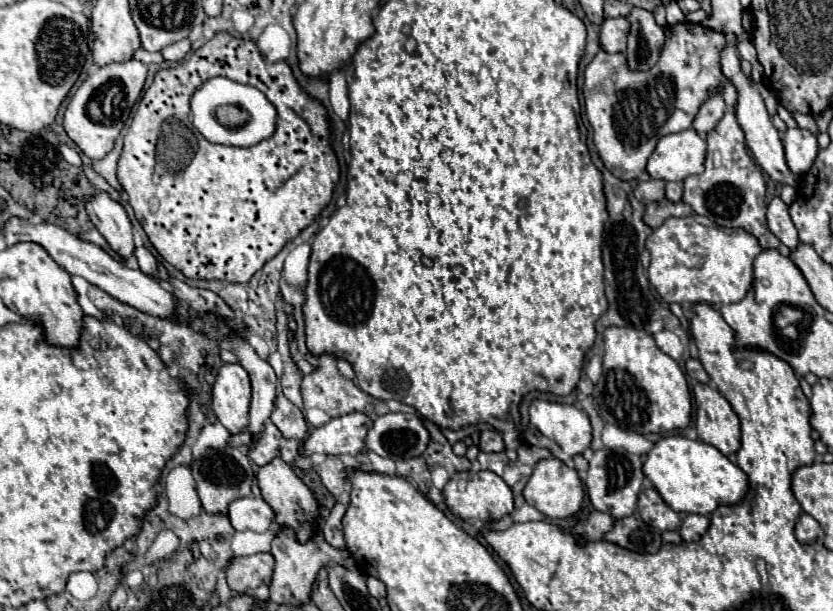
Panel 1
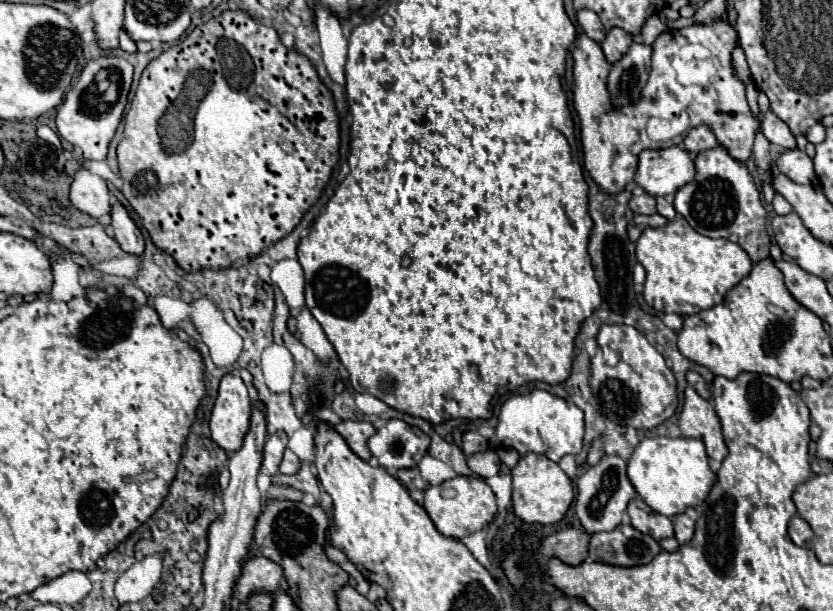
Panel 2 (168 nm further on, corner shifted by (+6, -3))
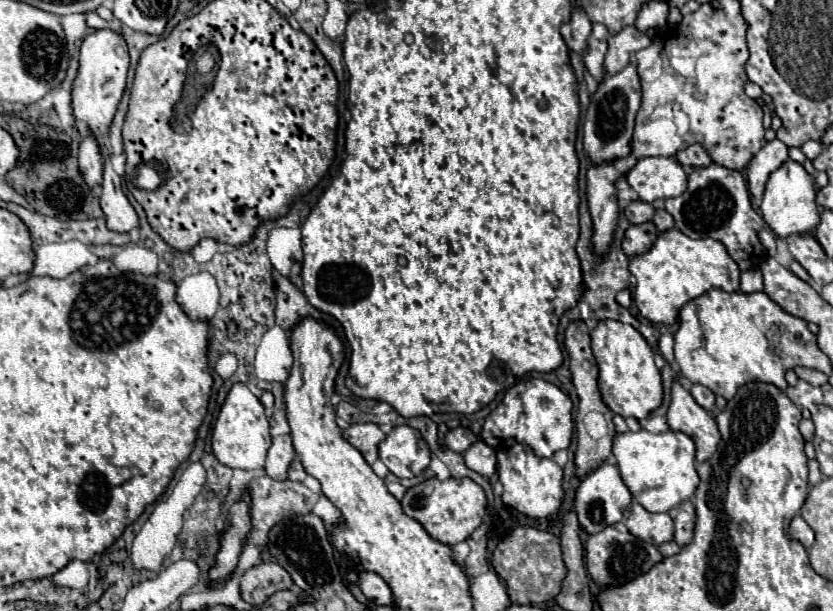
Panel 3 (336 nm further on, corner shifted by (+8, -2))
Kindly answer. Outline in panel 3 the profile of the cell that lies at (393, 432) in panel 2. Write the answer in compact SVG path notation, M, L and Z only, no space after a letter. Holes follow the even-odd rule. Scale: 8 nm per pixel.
M407 425L393 427L379 443L379 459L397 477L417 477L431 461L429 447L415 429Z

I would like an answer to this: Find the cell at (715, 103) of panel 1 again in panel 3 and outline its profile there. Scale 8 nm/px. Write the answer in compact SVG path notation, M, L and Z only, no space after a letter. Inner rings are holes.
M693 143L691 147L685 147L675 155L675 159L685 167L697 167L697 165L709 165L711 157L707 155L707 149L699 143Z

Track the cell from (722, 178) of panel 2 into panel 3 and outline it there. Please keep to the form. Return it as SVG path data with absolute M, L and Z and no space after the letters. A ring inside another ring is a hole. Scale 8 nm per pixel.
M711 163L707 167L693 167L689 173L689 187L683 195L665 201L665 209L673 215L675 227L691 239L711 237L725 243L729 255L737 261L741 271L757 269L767 253L757 237L761 231L763 217L755 213L749 201L749 189L739 171Z

